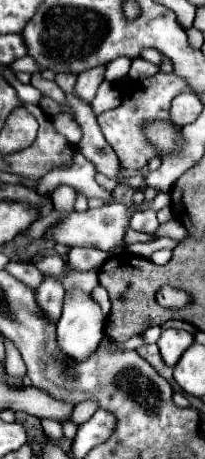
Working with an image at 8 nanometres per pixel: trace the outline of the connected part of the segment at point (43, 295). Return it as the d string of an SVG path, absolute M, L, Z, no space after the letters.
M44 277L44 283L36 291L36 301L38 301L38 307L44 311L44 315L52 323L58 323L62 305L64 305L64 295L62 295L62 285L56 279Z

